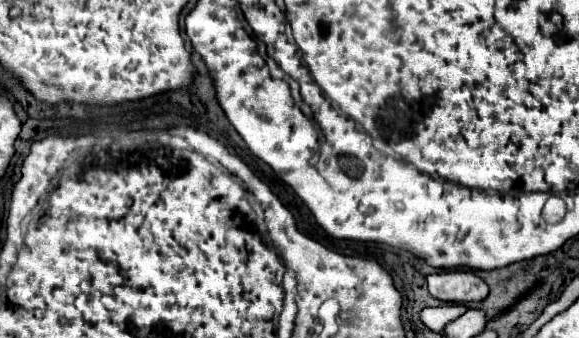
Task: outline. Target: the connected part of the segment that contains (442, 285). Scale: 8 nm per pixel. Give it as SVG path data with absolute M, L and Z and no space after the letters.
M463 270L431 274L427 276L427 284L429 284L429 294L433 298L455 304L481 302L489 292L487 284L479 276Z

